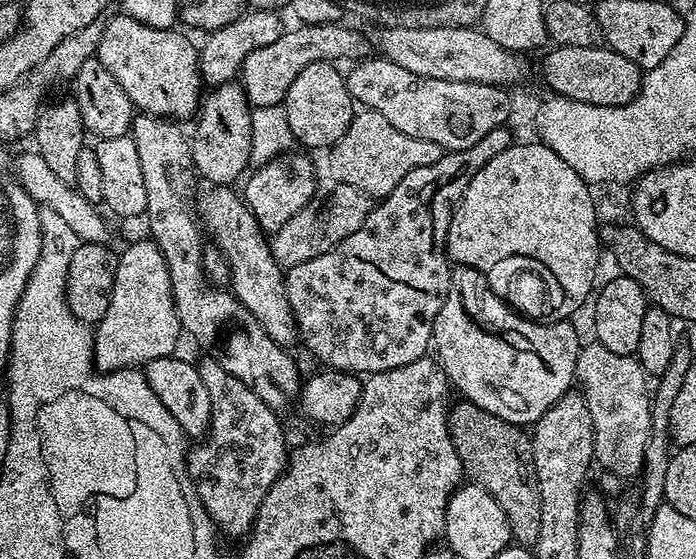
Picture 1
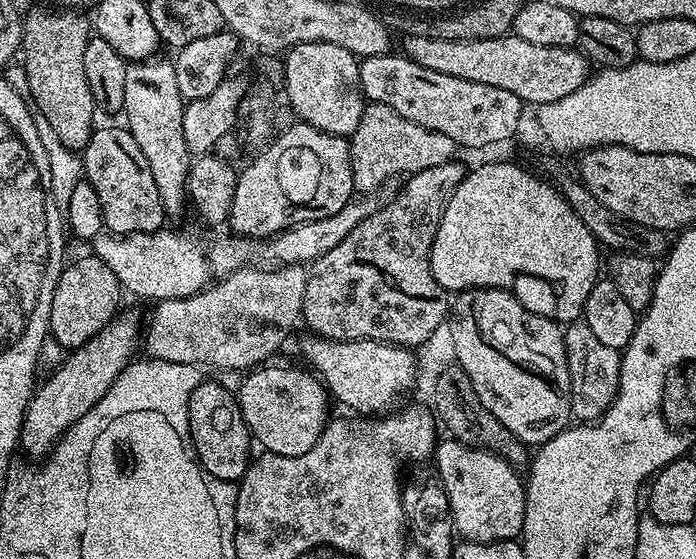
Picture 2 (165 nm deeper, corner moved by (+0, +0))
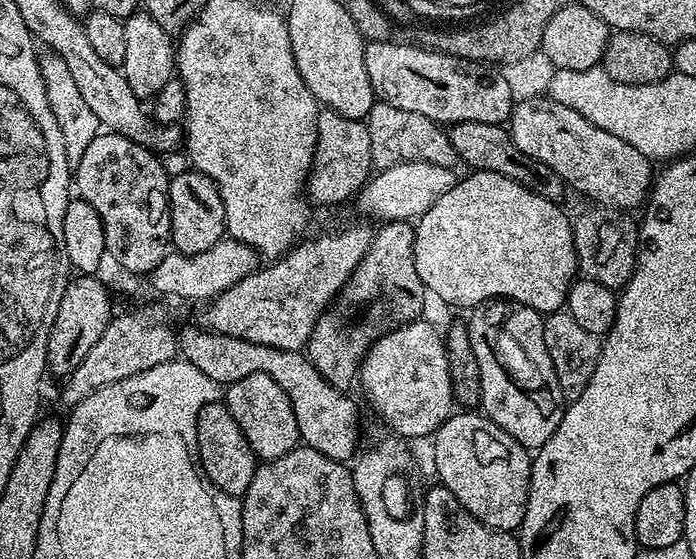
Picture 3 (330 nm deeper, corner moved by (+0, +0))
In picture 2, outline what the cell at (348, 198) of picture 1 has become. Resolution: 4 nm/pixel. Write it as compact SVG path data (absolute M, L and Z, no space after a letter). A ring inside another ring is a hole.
M247 264L234 269L232 274L228 275L224 280L215 284L209 285L208 288L201 292L196 292L186 299L166 299L159 301L153 308L155 308L150 316L150 320L144 328L142 336L143 347L146 346L145 352L151 359L178 362L179 365L194 365L199 368L216 368L219 371L245 371L259 364L265 363L268 356L272 355L282 344L284 338L287 336L290 329L292 329L297 320L301 319L304 309L306 278L308 277L307 269L301 264L285 264L275 266L257 266L254 264Z

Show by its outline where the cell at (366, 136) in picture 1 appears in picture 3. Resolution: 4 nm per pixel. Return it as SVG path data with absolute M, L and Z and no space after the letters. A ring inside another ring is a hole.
M377 102L372 105L366 123L370 130L372 163L377 169L398 166L402 162L434 162L434 166L457 167L456 151L447 131L430 118L422 118L422 114Z

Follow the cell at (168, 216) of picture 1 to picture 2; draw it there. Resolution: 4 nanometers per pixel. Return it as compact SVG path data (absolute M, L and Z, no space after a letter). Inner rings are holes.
M171 59L160 60L138 60L129 63L126 70L126 98L124 99L123 119L126 118L126 127L134 142L142 150L142 155L146 157L146 163L150 166L150 171L154 173L154 182L158 185L158 198L162 198L164 203L165 217L180 216L186 212L188 204L188 171L193 162L193 156L188 152L186 140L182 138L182 114L186 101L178 90L178 74L176 65Z

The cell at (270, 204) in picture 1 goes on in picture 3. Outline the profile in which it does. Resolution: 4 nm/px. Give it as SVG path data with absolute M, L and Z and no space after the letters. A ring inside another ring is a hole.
M321 107L316 129L316 153L312 159L312 168L308 171L306 195L313 205L351 201L374 172L368 125L364 120L346 118L332 108Z

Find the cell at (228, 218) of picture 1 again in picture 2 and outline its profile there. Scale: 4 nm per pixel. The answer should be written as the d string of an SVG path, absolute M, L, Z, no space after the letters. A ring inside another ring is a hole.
M308 334L300 344L300 352L304 355L303 363L320 377L320 382L327 388L329 397L335 403L337 400L338 403L353 408L356 411L353 413L356 414L384 414L395 409L401 403L400 395L410 391L412 383L416 380L413 349L400 348L396 344L383 344L377 340L326 340L315 334Z

